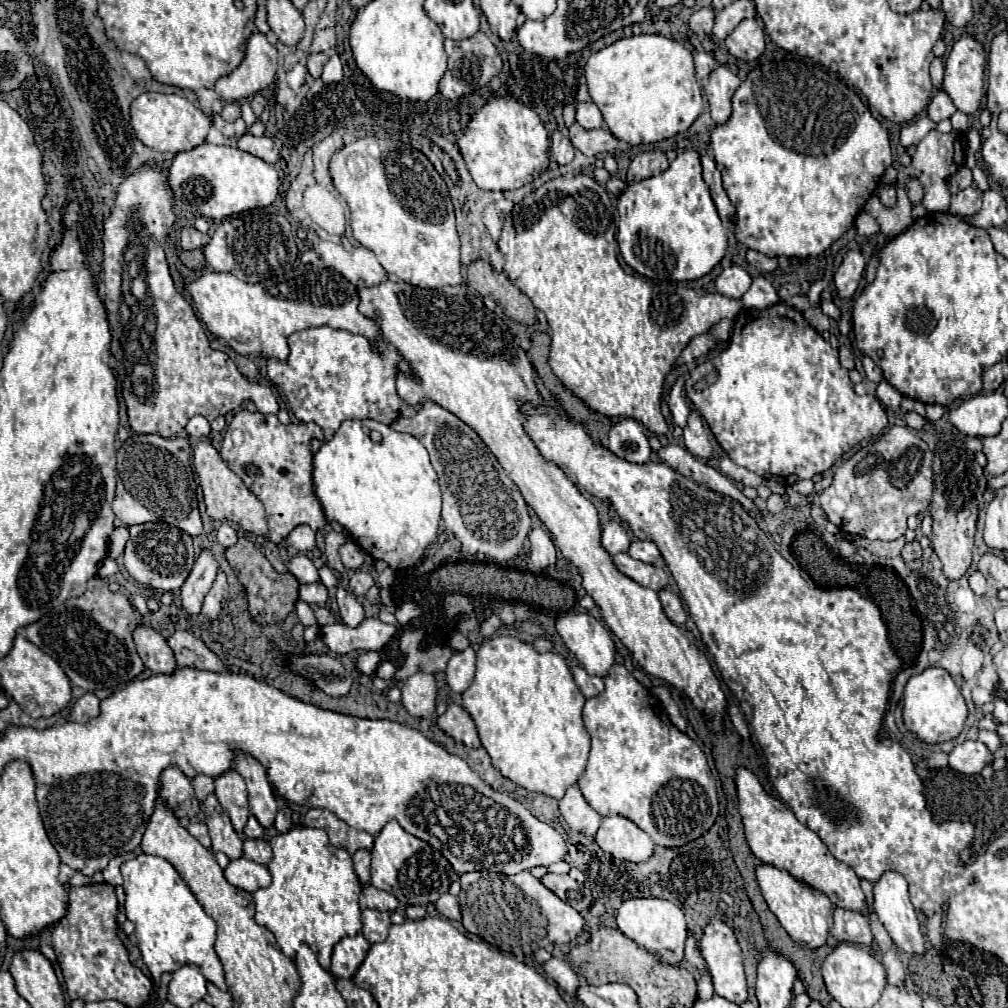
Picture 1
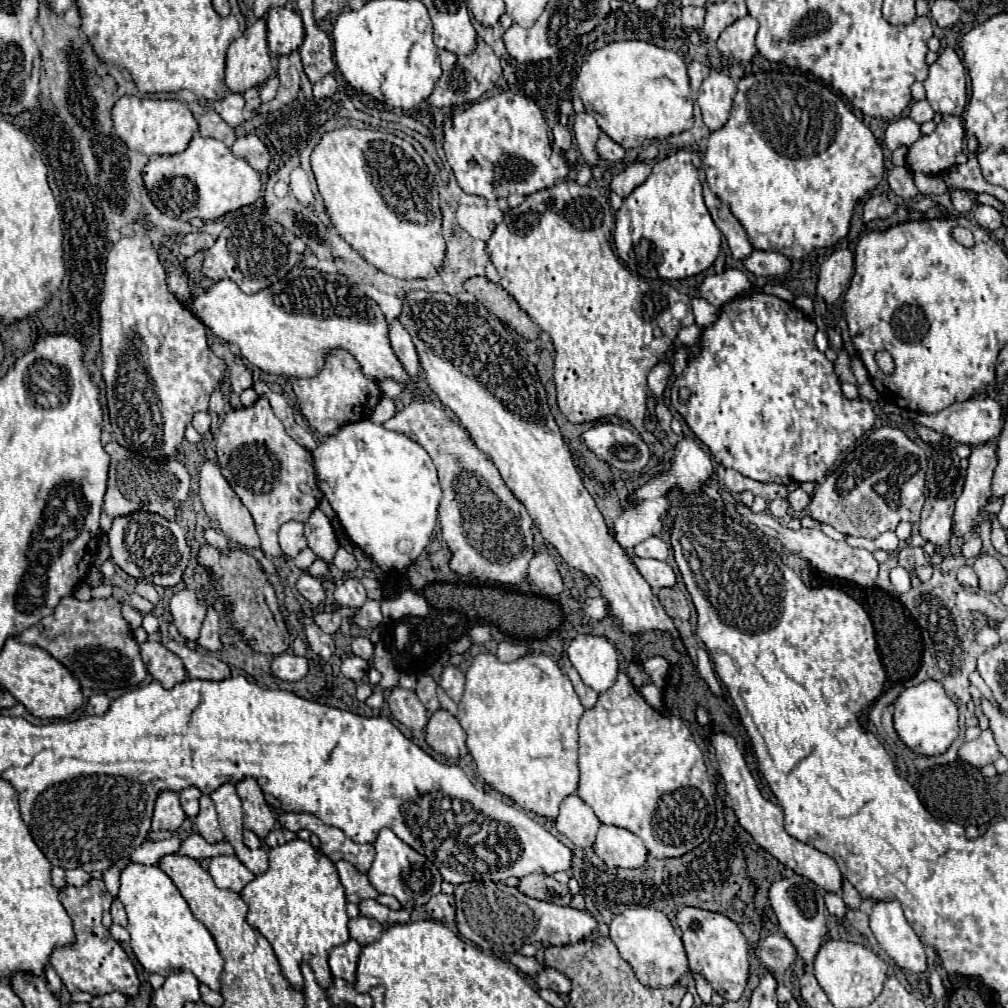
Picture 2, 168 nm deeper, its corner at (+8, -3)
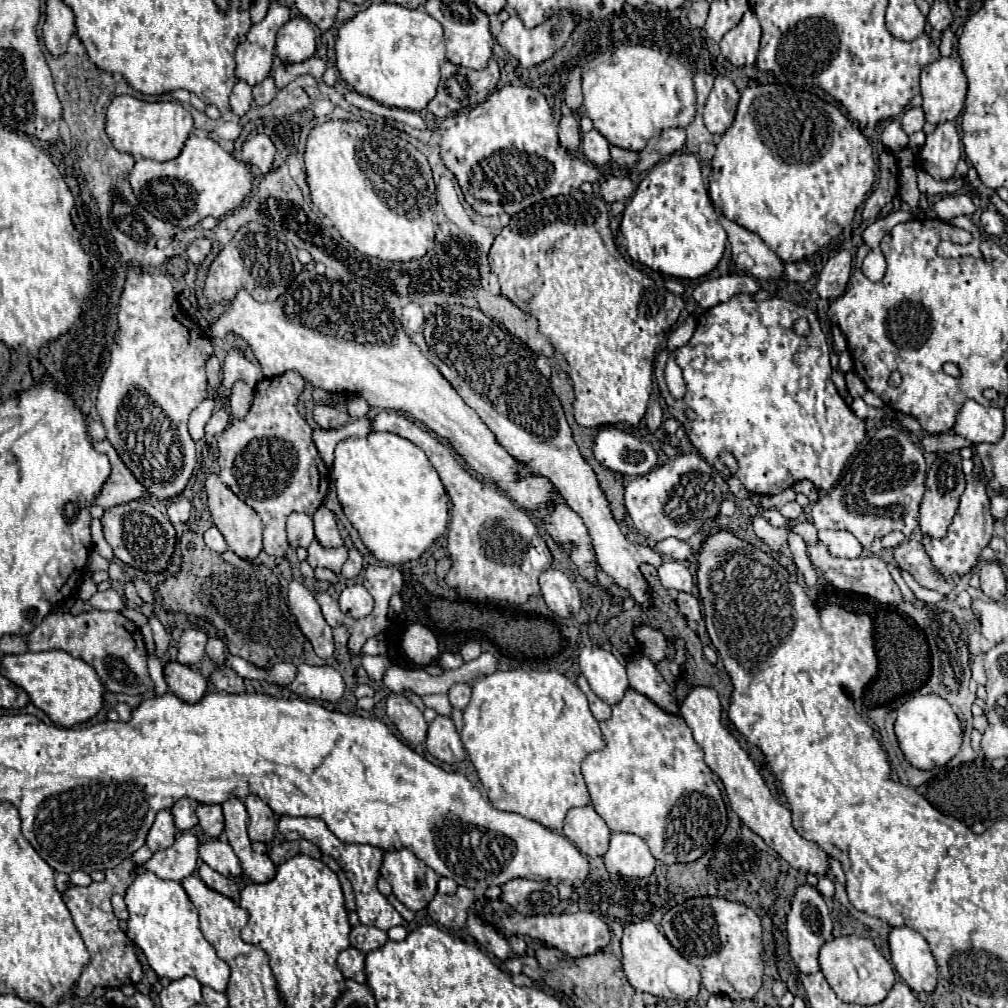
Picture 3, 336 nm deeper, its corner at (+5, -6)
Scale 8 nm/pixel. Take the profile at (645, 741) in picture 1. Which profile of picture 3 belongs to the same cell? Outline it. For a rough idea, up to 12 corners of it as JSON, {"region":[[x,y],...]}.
{"region":[[629,689],[581,771],[611,831],[703,857],[727,807],[685,719]]}

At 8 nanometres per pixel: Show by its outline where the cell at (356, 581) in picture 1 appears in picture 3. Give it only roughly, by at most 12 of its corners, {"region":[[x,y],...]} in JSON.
{"region":[[363,585],[343,589],[339,605],[359,619],[373,611],[373,597]]}

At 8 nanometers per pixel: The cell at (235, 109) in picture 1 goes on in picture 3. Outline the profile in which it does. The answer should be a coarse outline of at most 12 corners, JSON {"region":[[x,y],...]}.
{"region":[[237,81],[229,97],[231,111],[245,115],[253,103],[251,87]]}

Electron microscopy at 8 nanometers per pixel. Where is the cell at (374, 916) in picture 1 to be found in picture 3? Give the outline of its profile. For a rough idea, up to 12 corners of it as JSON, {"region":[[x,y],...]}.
{"region":[[377,927],[351,929],[351,947],[363,953],[379,949],[387,933]]}

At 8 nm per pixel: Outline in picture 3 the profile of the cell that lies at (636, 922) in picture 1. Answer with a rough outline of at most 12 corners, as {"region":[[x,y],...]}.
{"region":[[651,921],[627,925],[623,971],[661,999],[697,997],[699,969]]}

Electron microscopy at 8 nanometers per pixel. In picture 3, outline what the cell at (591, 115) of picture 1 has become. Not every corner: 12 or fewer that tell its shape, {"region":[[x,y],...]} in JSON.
{"region":[[599,131],[583,135],[585,157],[603,167],[609,163],[609,141]]}

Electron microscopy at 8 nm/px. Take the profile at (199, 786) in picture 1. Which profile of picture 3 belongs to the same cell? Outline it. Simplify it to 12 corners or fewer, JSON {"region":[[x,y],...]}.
{"region":[[179,799],[171,807],[179,831],[197,825],[193,799]]}

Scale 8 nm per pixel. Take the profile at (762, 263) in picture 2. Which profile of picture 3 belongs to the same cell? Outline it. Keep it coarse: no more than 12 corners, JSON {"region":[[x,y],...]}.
{"region":[[807,261],[785,263],[787,281],[807,281],[813,265]]}

